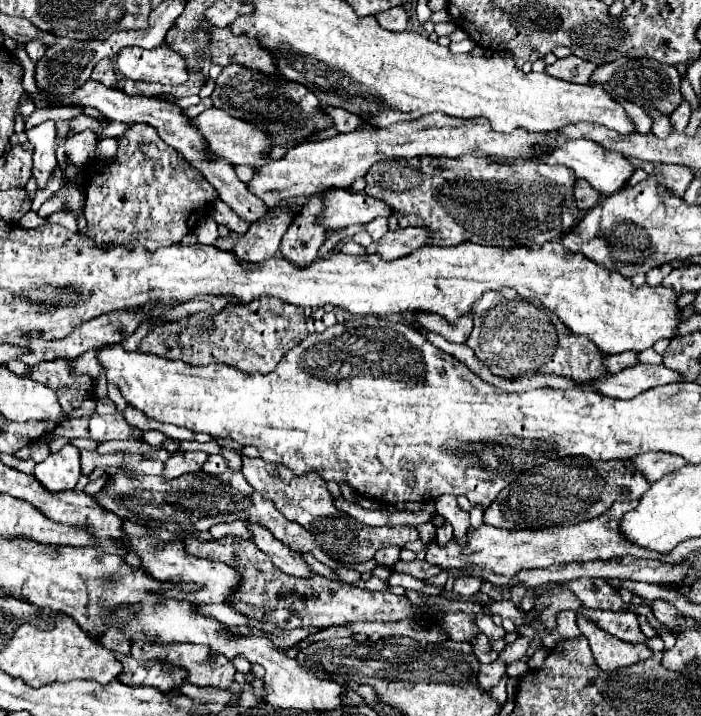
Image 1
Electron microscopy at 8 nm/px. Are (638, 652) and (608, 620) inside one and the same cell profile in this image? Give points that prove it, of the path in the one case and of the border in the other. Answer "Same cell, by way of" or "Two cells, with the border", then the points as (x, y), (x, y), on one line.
Two cells, with the border (579, 611), (588, 619), (591, 619), (600, 629), (610, 633), (611, 636), (633, 644), (646, 642)

